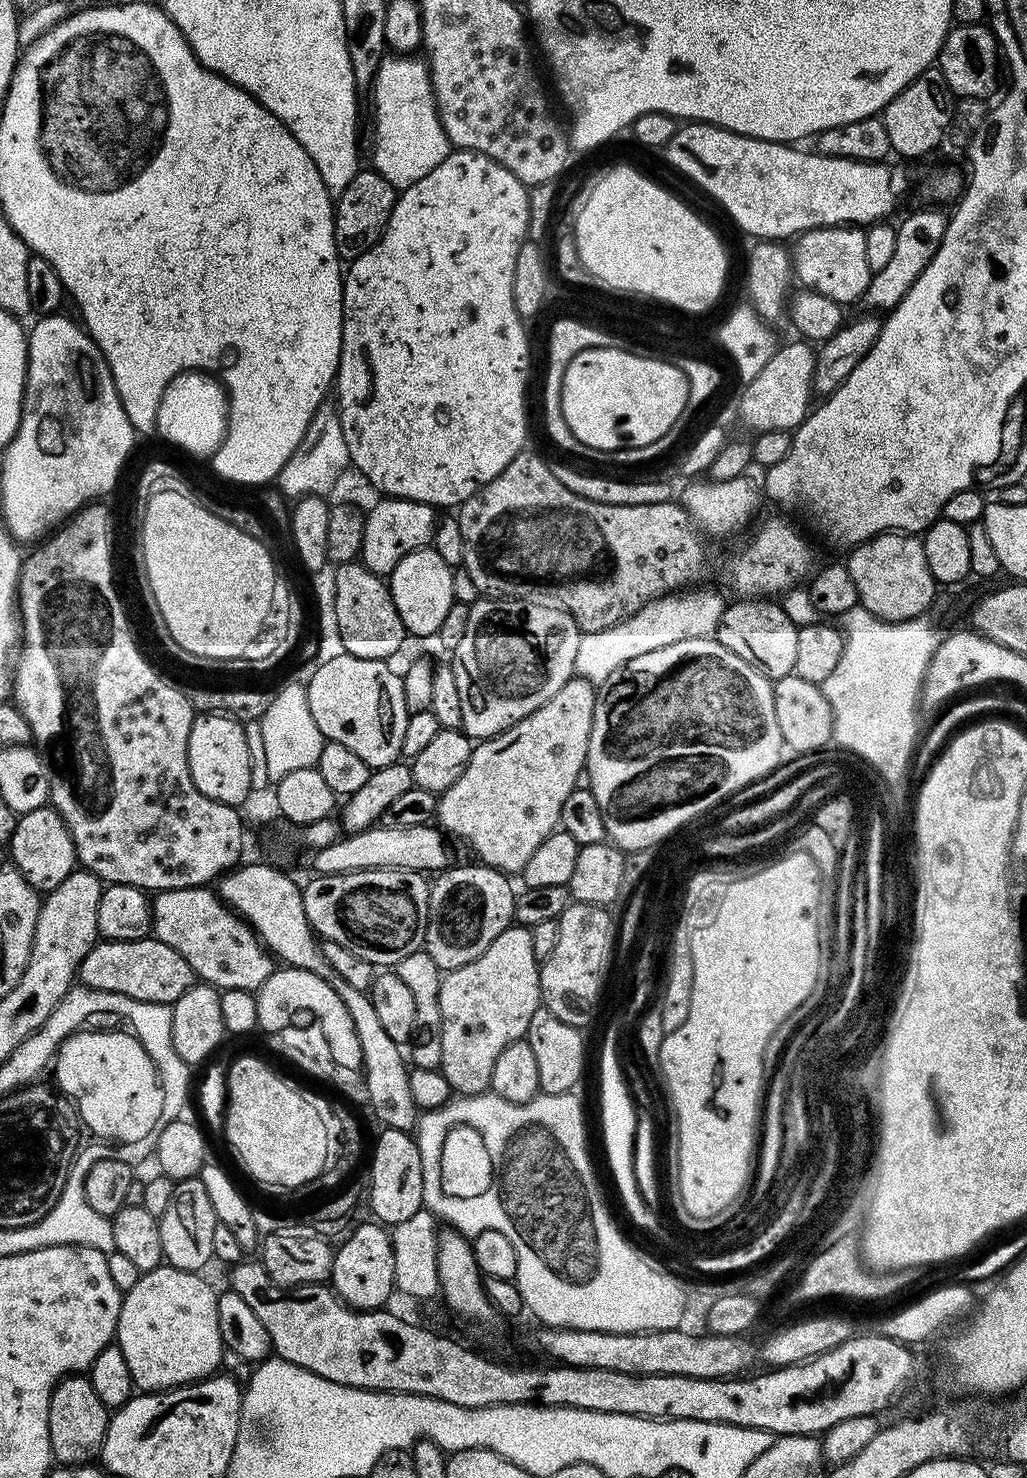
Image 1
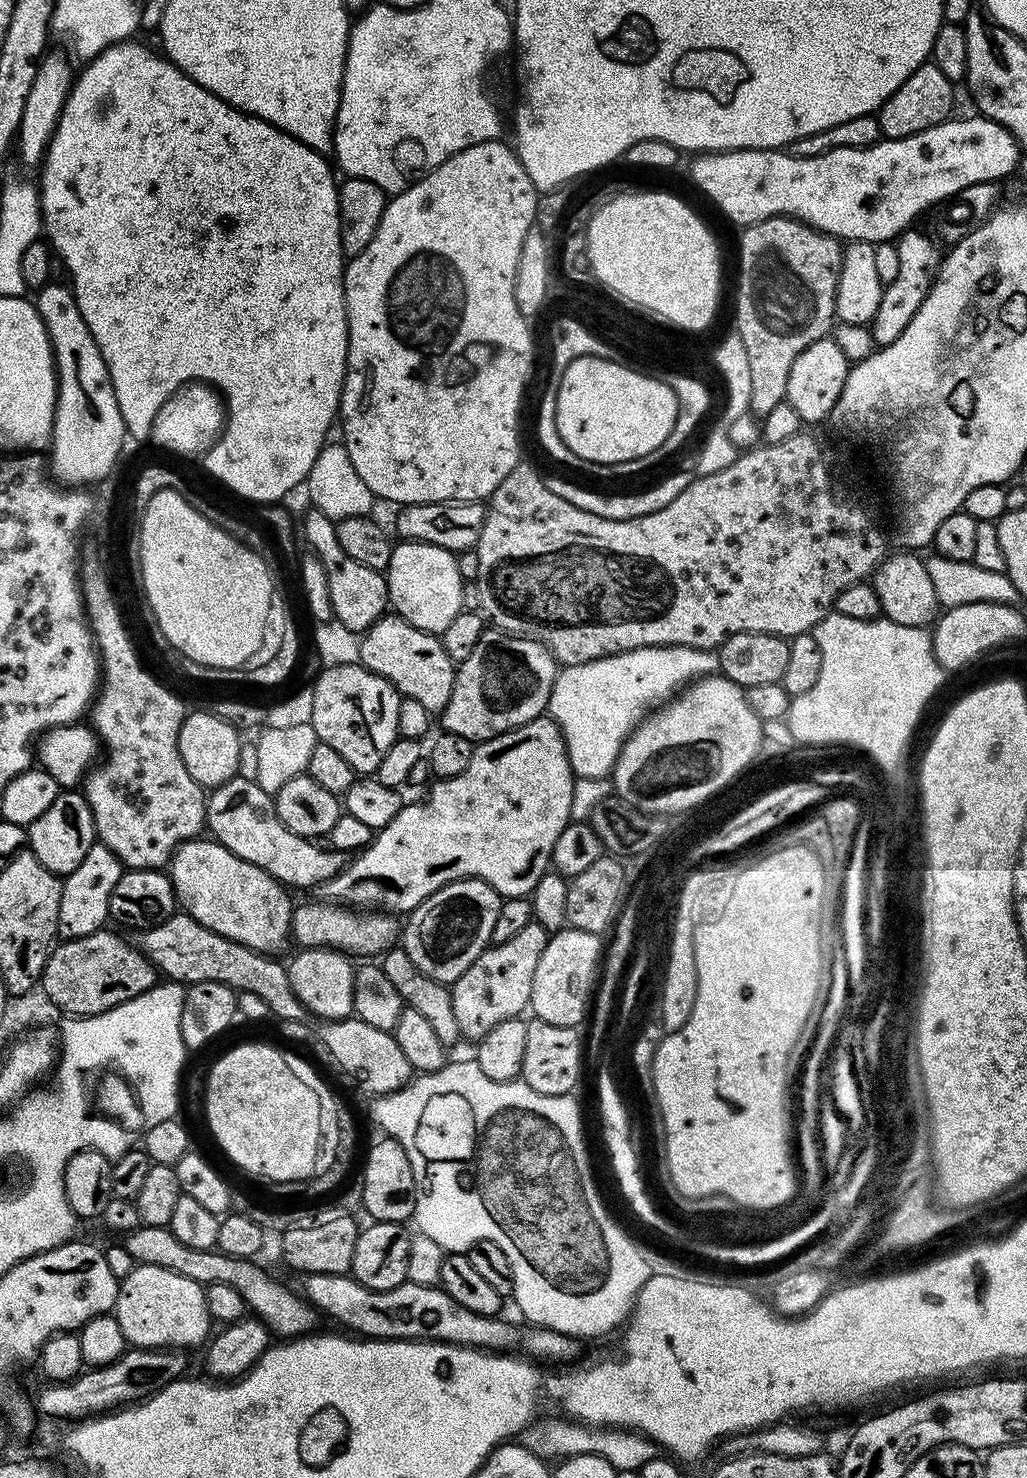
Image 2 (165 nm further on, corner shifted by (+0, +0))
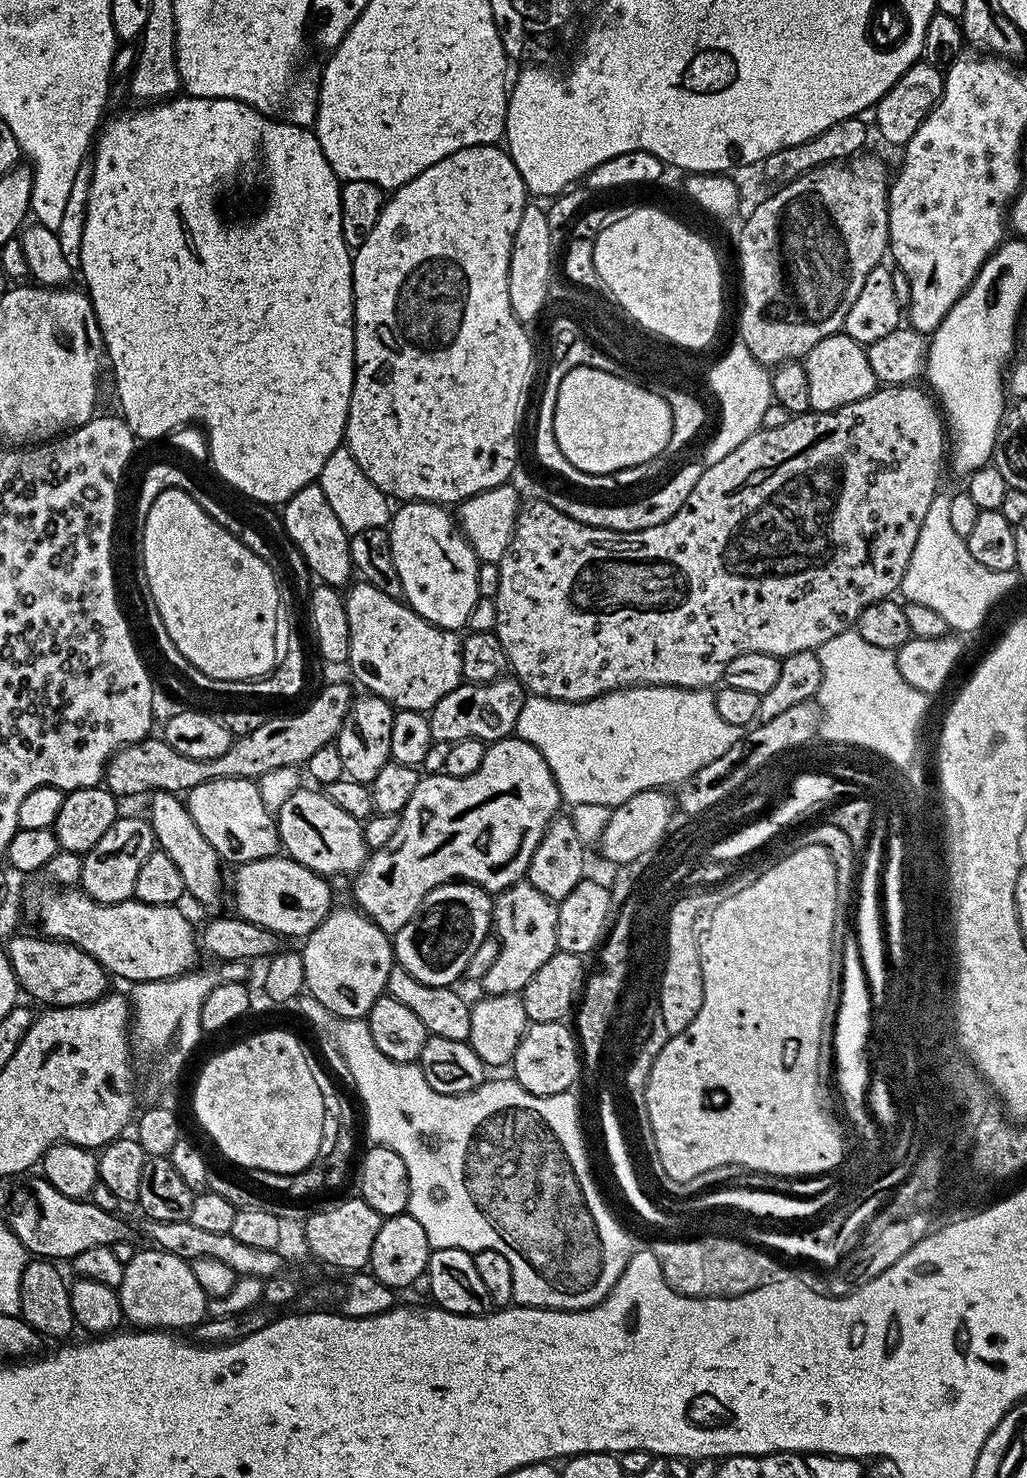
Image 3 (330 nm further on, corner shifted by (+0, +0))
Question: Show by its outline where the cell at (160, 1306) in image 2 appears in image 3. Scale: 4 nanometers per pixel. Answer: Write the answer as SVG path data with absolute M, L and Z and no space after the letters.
M155 1246L137 1251L136 1257L124 1265L118 1291L124 1320L140 1330L191 1330L205 1319L208 1310L209 1298L198 1286L191 1263Z

